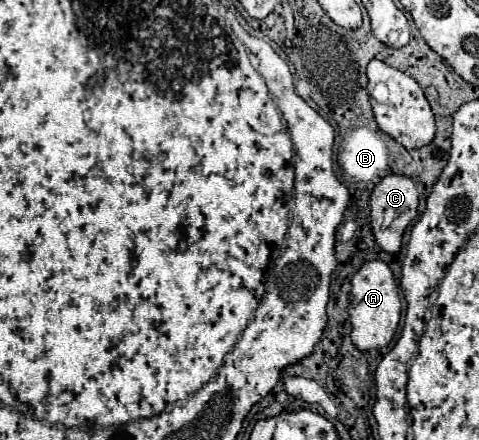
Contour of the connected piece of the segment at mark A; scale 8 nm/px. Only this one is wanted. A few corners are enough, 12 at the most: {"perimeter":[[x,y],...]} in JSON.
{"perimeter":[[387,263],[351,279],[351,341],[387,347],[403,301]]}

